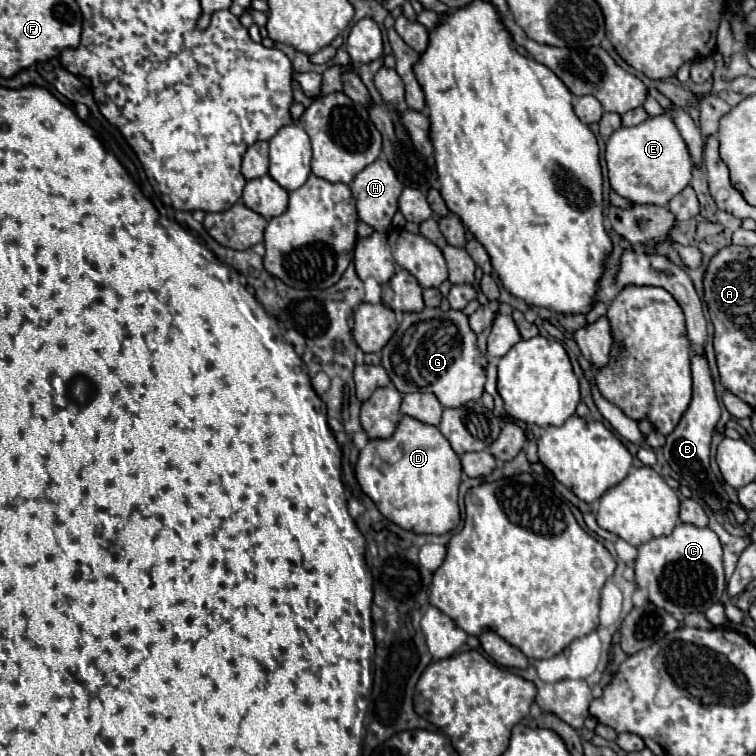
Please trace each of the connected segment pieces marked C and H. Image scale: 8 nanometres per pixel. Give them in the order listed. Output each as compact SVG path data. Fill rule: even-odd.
M681 522L669 536L641 544L635 560L635 584L649 592L649 600L655 606L667 608L677 618L691 612L705 612L709 606L721 602L725 592L721 542L717 534L711 528Z
M377 158L351 182L359 218L379 232L387 232L391 228L391 218L397 212L397 198L401 190L403 184L397 180L385 158Z

